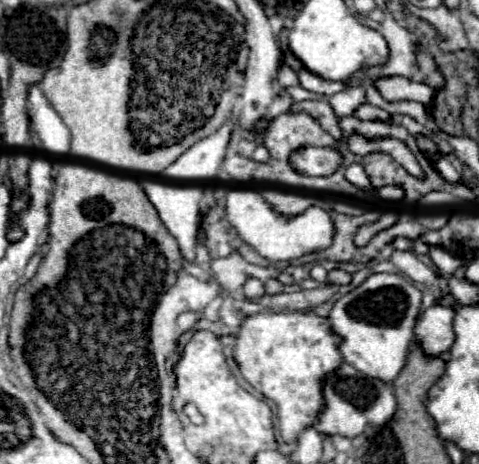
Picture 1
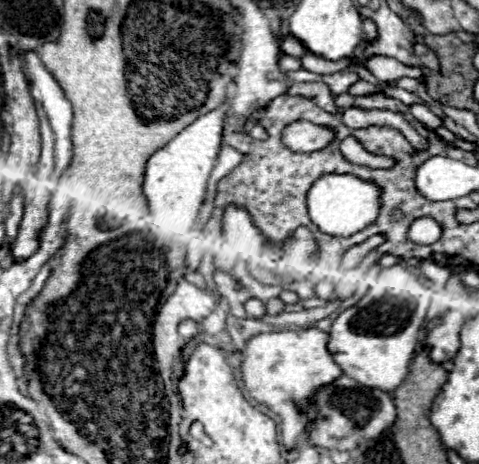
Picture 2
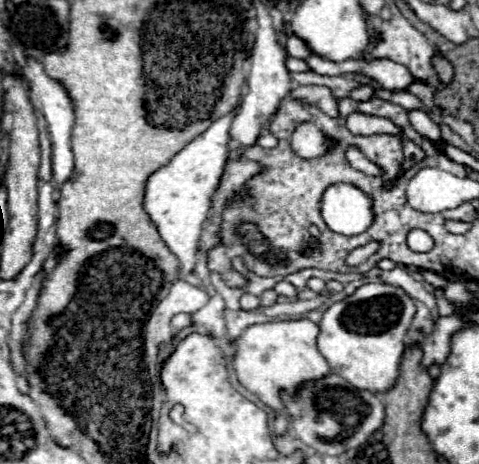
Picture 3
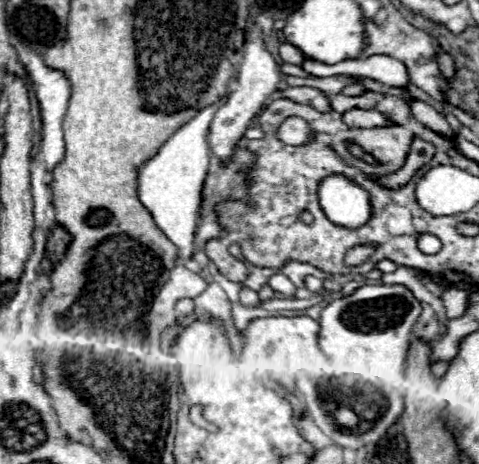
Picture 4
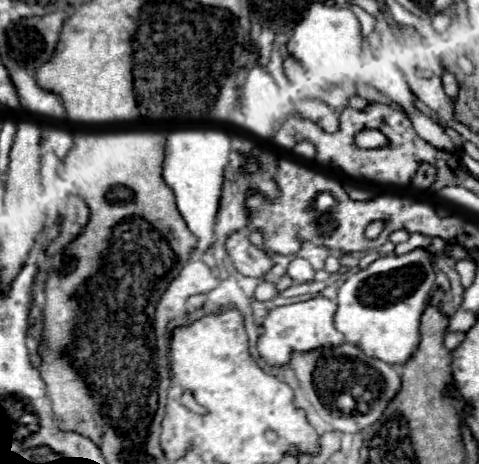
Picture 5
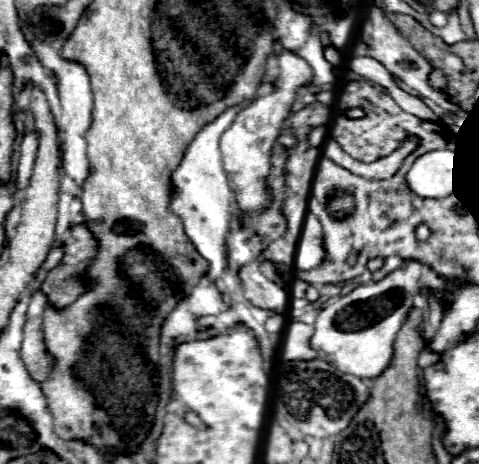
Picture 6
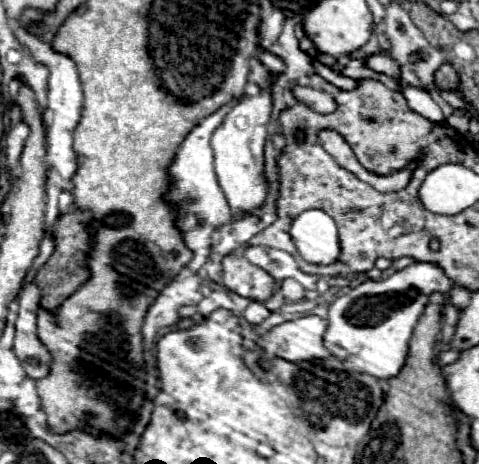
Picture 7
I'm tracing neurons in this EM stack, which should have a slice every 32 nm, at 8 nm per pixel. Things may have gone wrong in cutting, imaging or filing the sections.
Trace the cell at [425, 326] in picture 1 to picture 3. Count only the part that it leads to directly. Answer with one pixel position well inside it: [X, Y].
[437, 345]

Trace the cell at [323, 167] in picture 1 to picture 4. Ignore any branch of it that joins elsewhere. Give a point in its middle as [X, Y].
[294, 134]

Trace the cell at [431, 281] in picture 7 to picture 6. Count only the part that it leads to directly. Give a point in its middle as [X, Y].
[355, 333]

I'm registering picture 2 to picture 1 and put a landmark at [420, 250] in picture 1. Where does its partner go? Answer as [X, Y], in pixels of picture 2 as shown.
[411, 263]

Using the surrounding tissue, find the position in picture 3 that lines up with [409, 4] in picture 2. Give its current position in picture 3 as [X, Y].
[424, 14]

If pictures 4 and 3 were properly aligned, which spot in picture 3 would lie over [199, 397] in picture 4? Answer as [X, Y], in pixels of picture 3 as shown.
[178, 397]

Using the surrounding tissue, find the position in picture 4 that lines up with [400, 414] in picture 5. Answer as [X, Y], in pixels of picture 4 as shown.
[401, 434]

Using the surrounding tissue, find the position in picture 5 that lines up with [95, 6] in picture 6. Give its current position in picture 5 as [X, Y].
[75, 24]

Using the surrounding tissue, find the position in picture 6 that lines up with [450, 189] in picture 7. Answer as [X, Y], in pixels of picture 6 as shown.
[439, 174]

